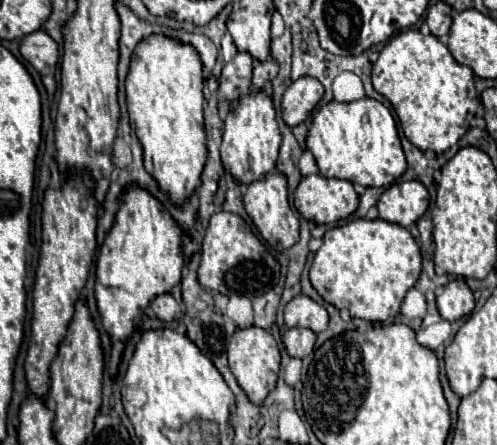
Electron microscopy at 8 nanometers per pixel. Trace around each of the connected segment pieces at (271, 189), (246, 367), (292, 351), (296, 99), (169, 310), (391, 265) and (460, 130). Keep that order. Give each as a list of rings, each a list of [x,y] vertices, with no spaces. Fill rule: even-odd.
[[[280,171],[268,173],[264,179],[256,179],[248,185],[248,191],[244,195],[244,207],[248,215],[252,217],[256,229],[260,231],[262,239],[270,243],[278,251],[286,251],[298,241],[298,217],[290,209],[288,201],[288,179]]]
[[[256,325],[246,329],[236,329],[228,345],[228,361],[240,387],[256,405],[260,405],[262,399],[276,387],[276,379],[280,371],[280,351],[278,351],[276,339],[268,329],[262,329]]]
[[[292,327],[286,331],[284,335],[284,347],[288,351],[290,357],[306,357],[312,353],[314,349],[314,341],[316,341],[316,333],[310,329],[300,329],[300,327]]]
[[[300,77],[296,79],[282,97],[282,117],[290,127],[302,123],[318,105],[324,95],[324,87],[314,77]]]
[[[160,295],[156,297],[156,301],[152,303],[152,313],[160,319],[160,321],[166,321],[166,323],[172,323],[172,321],[178,321],[182,317],[182,307],[174,301],[172,295]]]
[[[352,219],[346,225],[330,227],[322,237],[322,247],[314,255],[314,263],[310,267],[310,281],[320,297],[332,303],[338,309],[348,309],[350,317],[366,319],[366,321],[380,321],[386,323],[400,313],[400,301],[404,293],[418,281],[422,271],[422,255],[420,245],[408,233],[406,227],[388,223],[384,219]]]
[[[418,29],[402,31],[384,45],[372,69],[372,85],[392,103],[408,141],[412,141],[422,151],[432,149],[436,153],[444,153],[446,149],[456,145],[458,139],[468,131],[468,123],[480,107],[478,93],[474,89],[472,69],[456,63],[444,43],[440,43],[434,35],[422,35]]]

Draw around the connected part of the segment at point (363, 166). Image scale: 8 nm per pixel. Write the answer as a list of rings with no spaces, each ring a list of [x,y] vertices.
[[[370,97],[352,103],[330,101],[322,105],[312,119],[306,143],[324,177],[346,179],[364,187],[390,187],[406,171],[396,121],[388,107]]]

